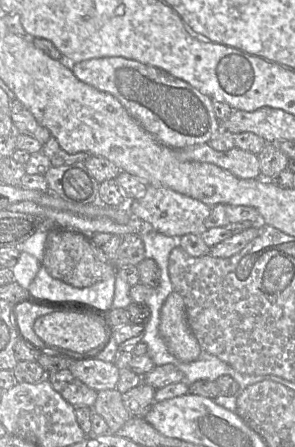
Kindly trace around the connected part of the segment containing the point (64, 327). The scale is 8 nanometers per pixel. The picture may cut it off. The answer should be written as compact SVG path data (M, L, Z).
M54 312L40 316L34 323L36 335L53 347L84 353L105 338L102 325L86 315Z

